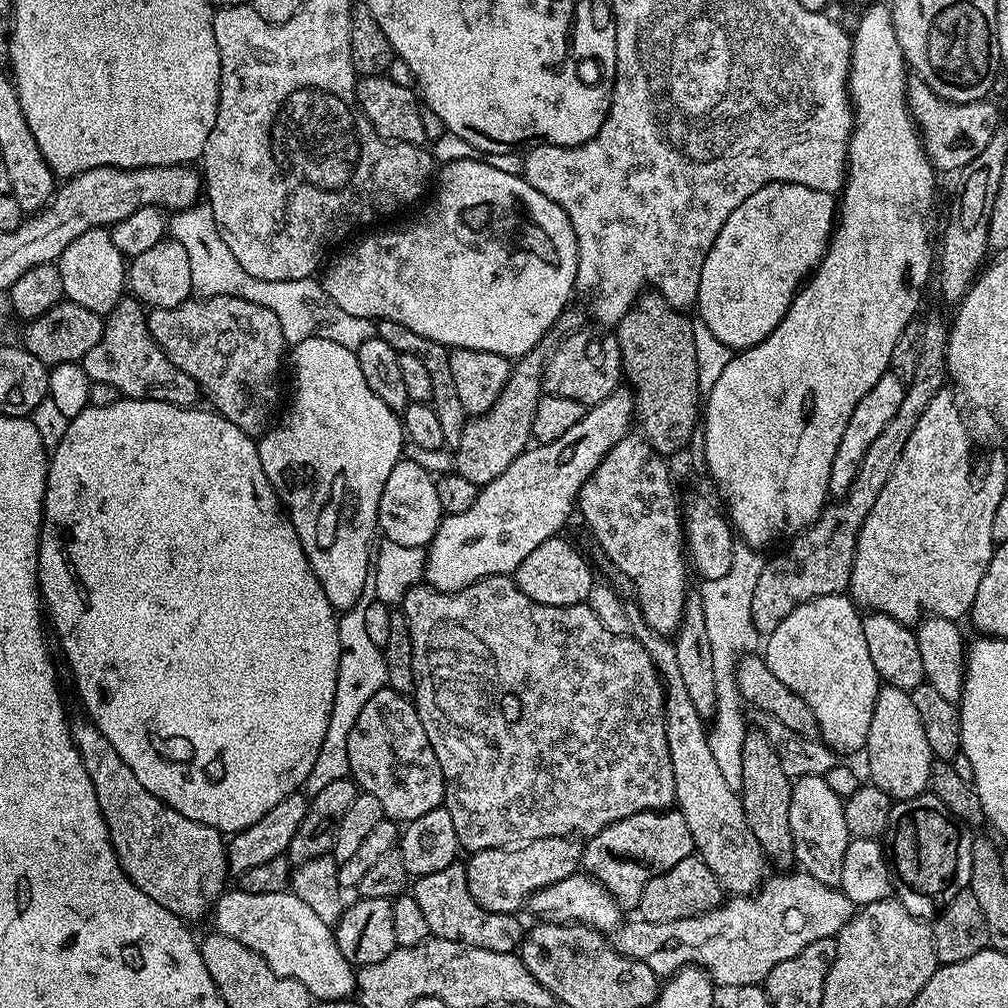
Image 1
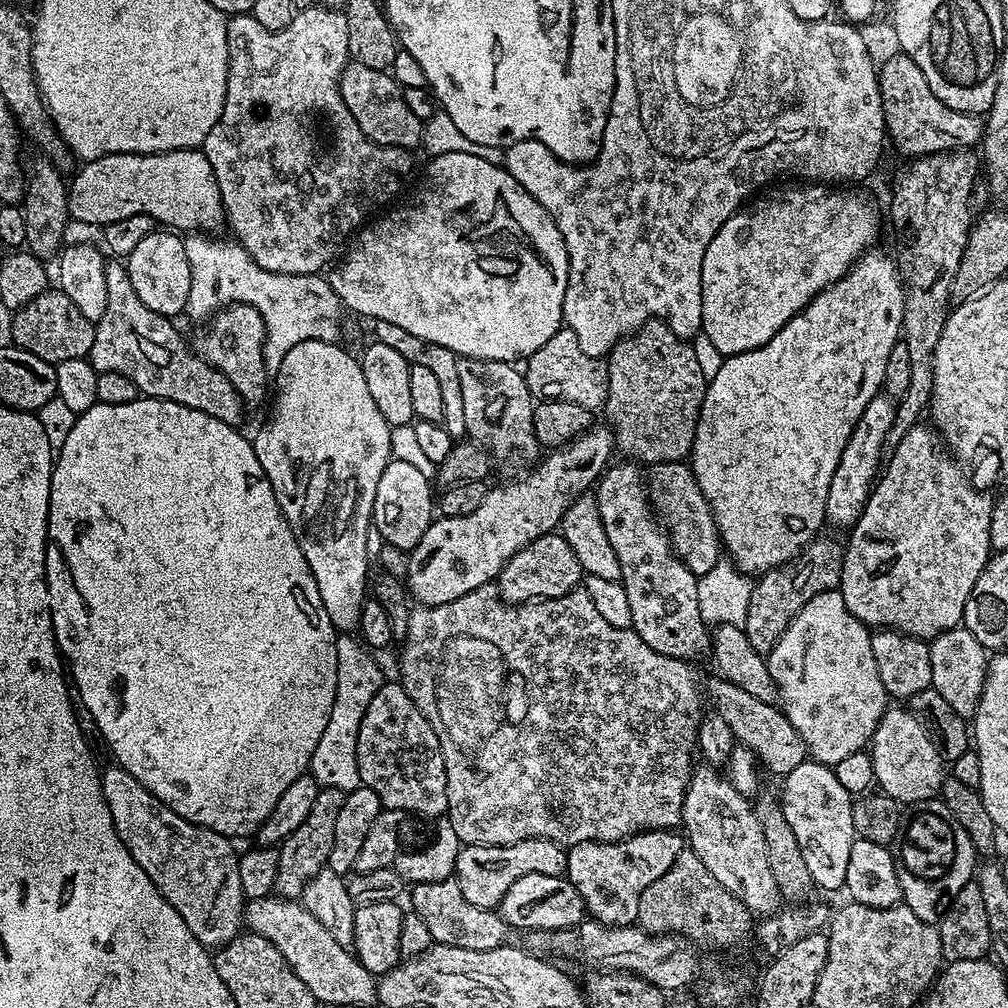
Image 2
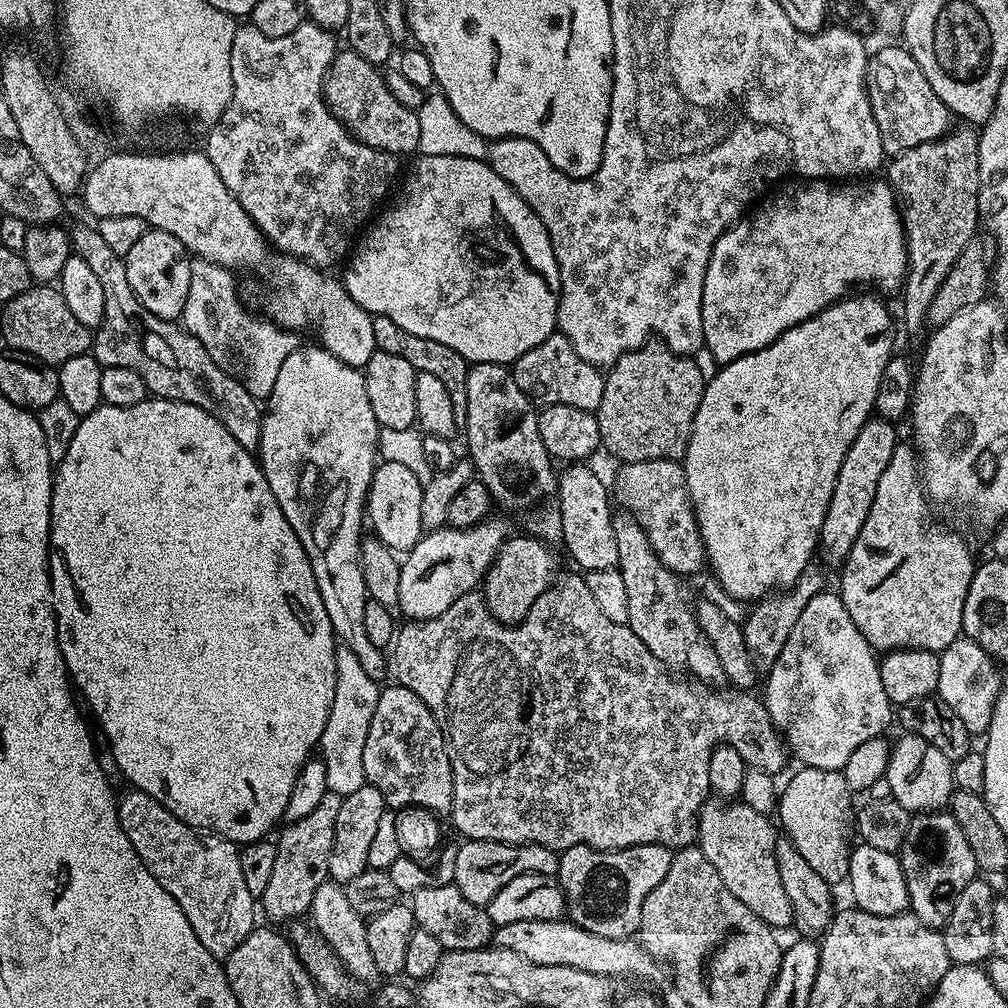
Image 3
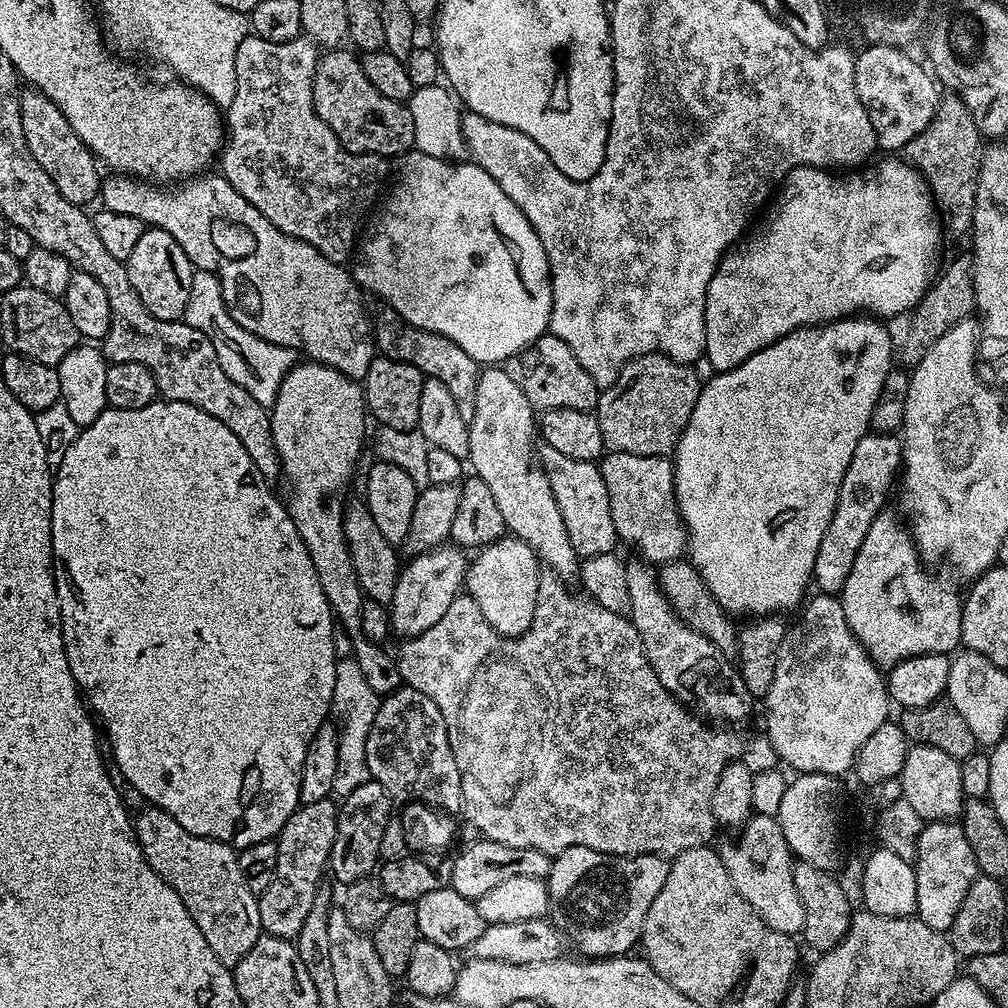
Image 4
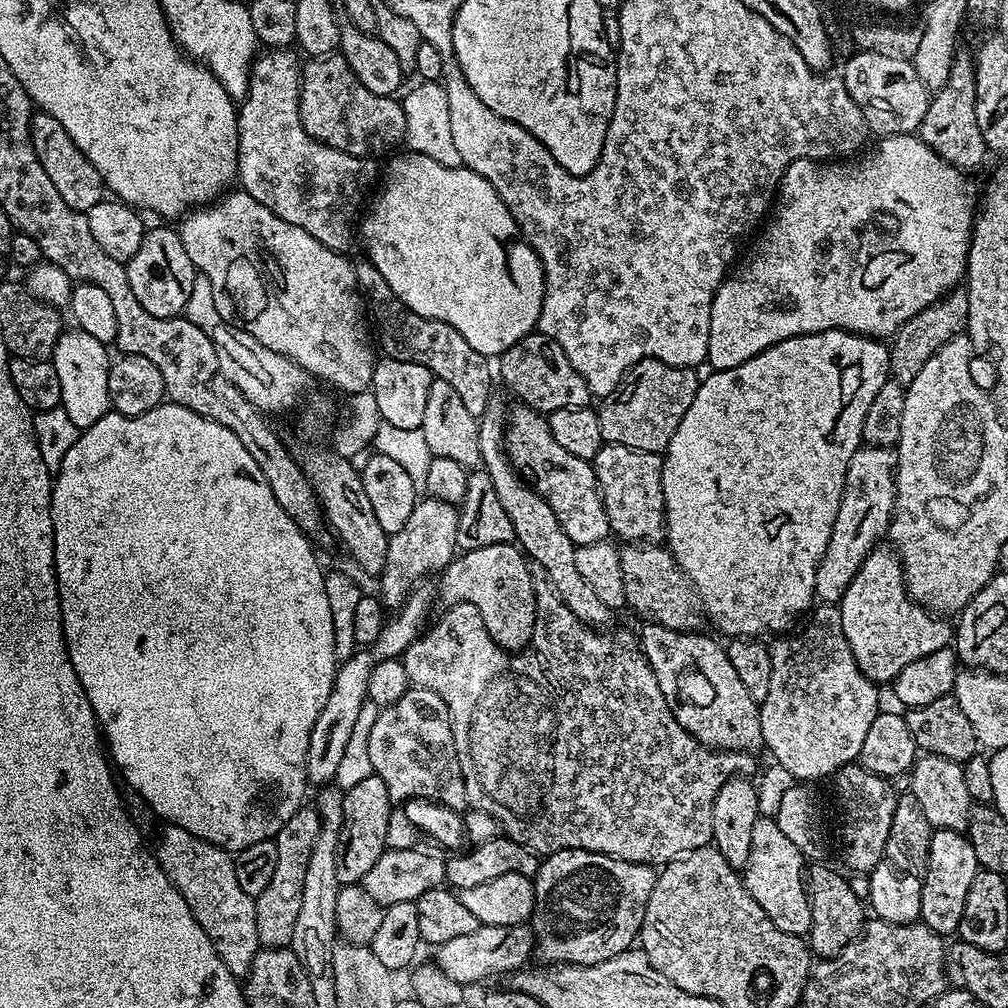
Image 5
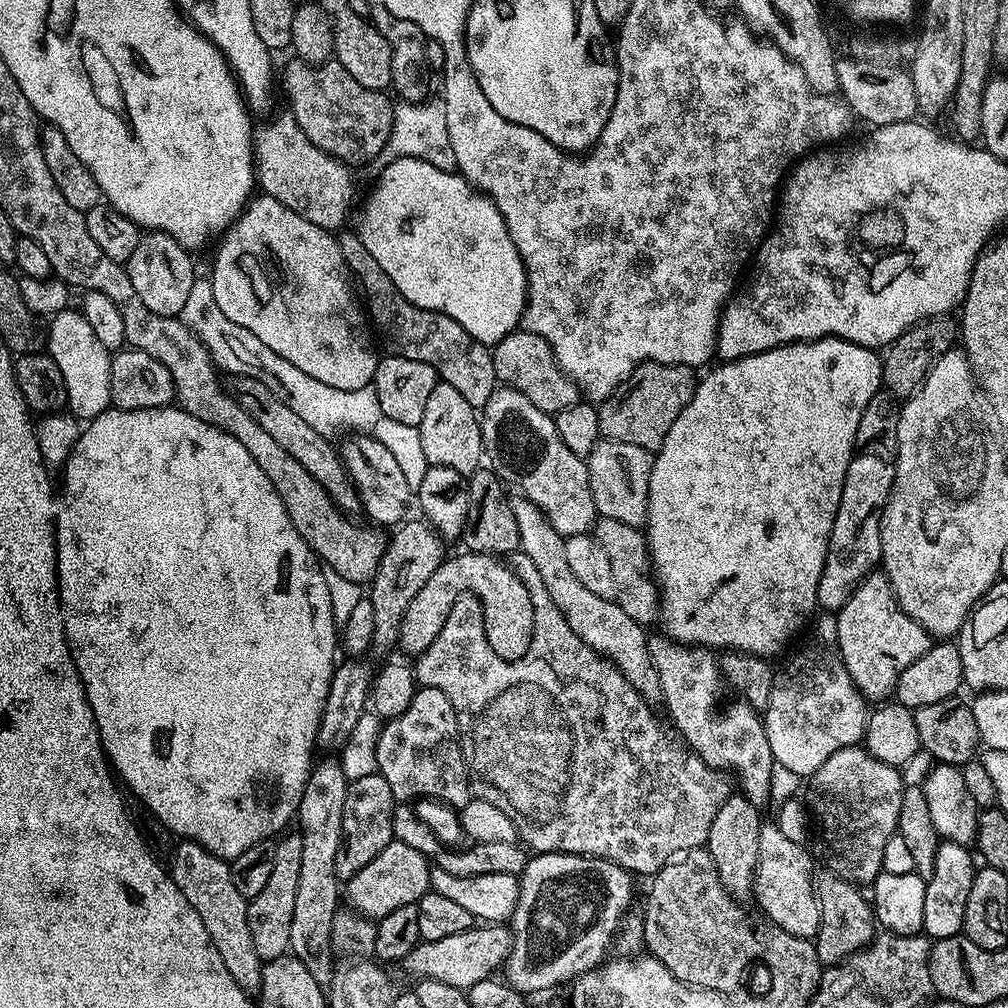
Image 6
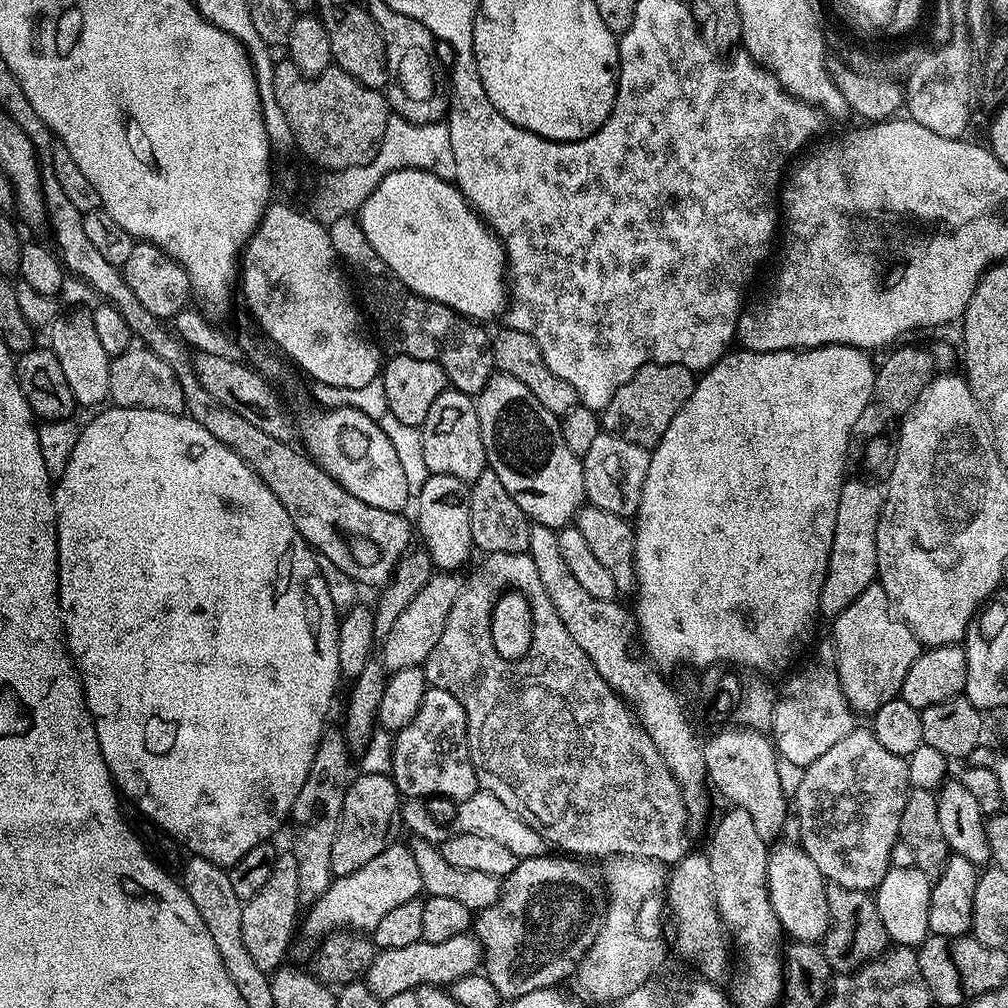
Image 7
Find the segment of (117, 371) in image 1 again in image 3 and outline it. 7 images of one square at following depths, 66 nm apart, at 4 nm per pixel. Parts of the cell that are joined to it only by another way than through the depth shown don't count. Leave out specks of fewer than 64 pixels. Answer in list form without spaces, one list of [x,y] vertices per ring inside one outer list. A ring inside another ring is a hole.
[[[95,227],[80,228],[76,233],[73,231],[70,236],[70,244],[75,255],[81,256],[89,263],[90,270],[94,270],[98,282],[102,282],[102,294],[106,297],[104,317],[99,328],[95,329],[94,343],[90,349],[101,368],[126,366],[138,370],[138,374],[142,374],[142,382],[146,382],[148,391],[153,397],[162,400],[177,400],[198,406],[214,418],[218,418],[218,422],[222,422],[222,426],[226,426],[226,430],[230,430],[230,434],[234,434],[234,438],[238,438],[238,442],[243,448],[259,449],[262,408],[261,405],[256,405],[259,404],[257,397],[251,396],[239,379],[235,380],[226,369],[220,368],[219,362],[208,353],[209,345],[184,331],[179,323],[158,318],[154,314],[150,314],[150,310],[146,310],[146,306],[142,306],[142,302],[134,294],[130,282],[126,278],[124,257],[114,254],[114,250],[110,250],[110,245],[104,241],[102,234],[96,232]]]

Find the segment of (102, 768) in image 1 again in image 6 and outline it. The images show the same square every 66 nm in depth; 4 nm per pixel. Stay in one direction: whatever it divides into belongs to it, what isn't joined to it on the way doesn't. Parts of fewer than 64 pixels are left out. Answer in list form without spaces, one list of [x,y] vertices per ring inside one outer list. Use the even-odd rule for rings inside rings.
[[[181,839],[177,844],[180,845],[173,850],[170,863],[173,882],[178,890],[182,890],[186,902],[198,910],[198,918],[202,918],[202,926],[206,926],[210,942],[214,942],[226,970],[230,970],[230,978],[238,982],[243,992],[259,993],[264,967],[260,955],[254,950],[254,938],[250,938],[248,901],[234,887],[229,861],[218,859],[210,854],[210,850],[198,846],[193,840]]]

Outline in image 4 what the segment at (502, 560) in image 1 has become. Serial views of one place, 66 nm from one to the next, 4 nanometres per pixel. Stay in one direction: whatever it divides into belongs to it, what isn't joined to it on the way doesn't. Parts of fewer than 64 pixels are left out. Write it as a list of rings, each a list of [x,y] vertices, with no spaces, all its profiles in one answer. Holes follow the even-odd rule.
[[[445,542],[429,552],[422,552],[411,557],[412,561],[405,563],[396,579],[394,598],[390,605],[388,617],[392,623],[392,632],[400,638],[420,636],[434,622],[439,622],[442,614],[450,610],[450,602],[461,595],[464,588],[464,575],[468,573],[469,557],[459,547]]]

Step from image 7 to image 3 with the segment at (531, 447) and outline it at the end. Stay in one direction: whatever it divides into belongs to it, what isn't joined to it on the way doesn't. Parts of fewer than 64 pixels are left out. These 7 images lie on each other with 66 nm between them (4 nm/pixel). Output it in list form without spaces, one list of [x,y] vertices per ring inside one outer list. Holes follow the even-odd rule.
[[[572,462],[558,476],[558,507],[562,518],[562,547],[572,555],[580,570],[606,570],[618,565],[618,542],[614,539],[612,518],[614,509],[610,488],[600,481],[600,476],[583,463]]]

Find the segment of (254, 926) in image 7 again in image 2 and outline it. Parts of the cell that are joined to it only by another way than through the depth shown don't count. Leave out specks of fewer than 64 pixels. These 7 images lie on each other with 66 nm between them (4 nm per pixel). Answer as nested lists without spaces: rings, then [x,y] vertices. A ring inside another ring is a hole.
[[[321,787],[310,814],[306,814],[306,822],[302,822],[302,826],[298,826],[298,830],[294,830],[294,834],[287,836],[284,843],[279,845],[278,882],[275,890],[277,897],[293,901],[303,897],[306,882],[325,868],[334,846],[334,825],[342,811],[345,795],[342,789]]]

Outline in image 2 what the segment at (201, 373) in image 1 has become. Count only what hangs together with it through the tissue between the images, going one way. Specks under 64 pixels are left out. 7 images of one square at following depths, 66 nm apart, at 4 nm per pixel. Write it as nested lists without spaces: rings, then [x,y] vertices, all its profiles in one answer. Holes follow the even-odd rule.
[[[229,304],[215,313],[208,332],[206,359],[234,386],[245,402],[260,400],[270,388],[270,373],[264,364],[264,319],[249,304]]]

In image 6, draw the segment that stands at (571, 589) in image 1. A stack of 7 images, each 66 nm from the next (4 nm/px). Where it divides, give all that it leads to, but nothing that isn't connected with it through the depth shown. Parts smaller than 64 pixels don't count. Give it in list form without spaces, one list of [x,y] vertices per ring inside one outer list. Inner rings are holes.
[[[460,550],[457,556],[449,555],[434,570],[433,576],[423,584],[422,590],[414,594],[400,627],[399,651],[409,652],[412,658],[425,652],[438,638],[454,602],[465,593],[471,594],[484,607],[484,618],[488,630],[488,641],[503,660],[517,660],[530,650],[534,638],[534,602],[530,590],[522,586],[522,578],[501,557],[487,556],[481,552]]]

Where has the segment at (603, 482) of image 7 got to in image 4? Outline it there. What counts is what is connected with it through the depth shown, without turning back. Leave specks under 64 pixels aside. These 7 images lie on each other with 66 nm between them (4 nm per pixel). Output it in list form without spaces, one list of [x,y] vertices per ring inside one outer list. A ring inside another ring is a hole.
[[[608,452],[599,461],[602,482],[606,482],[606,494],[610,498],[610,518],[617,537],[637,548],[639,555],[649,565],[659,566],[679,560],[686,552],[686,533],[676,504],[676,487],[672,473],[673,461],[668,456],[643,456],[625,452]]]

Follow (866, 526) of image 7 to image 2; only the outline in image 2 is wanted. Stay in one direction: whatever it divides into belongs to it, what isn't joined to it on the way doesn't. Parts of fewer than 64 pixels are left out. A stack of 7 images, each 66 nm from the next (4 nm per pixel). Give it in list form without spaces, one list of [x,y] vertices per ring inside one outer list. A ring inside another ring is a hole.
[[[881,394],[868,403],[866,410],[862,410],[862,418],[858,418],[850,434],[850,442],[846,442],[842,458],[838,458],[838,470],[834,470],[834,478],[830,482],[830,494],[826,498],[824,511],[829,525],[837,524],[838,527],[844,528],[843,530],[848,530],[858,522],[882,468],[882,457],[886,452],[890,426],[894,426],[896,406],[897,401],[893,397]]]

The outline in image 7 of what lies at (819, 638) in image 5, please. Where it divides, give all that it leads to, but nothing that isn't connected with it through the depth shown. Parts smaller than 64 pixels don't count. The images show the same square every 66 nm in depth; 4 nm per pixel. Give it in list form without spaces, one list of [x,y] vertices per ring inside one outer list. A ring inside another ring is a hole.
[[[828,646],[821,650],[817,660],[802,665],[784,685],[782,683],[779,685],[770,736],[776,745],[779,759],[789,760],[807,768],[809,764],[822,758],[822,754],[826,754],[830,746],[842,742],[842,738],[846,738],[846,734],[850,734],[857,724],[857,713],[853,712],[848,704],[846,694],[840,685],[840,675],[836,673],[836,649]]]

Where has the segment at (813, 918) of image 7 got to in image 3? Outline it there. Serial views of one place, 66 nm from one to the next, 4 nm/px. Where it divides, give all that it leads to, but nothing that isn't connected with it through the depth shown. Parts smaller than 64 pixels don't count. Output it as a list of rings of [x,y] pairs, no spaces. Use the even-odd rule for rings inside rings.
[[[709,799],[700,809],[698,847],[702,854],[706,854],[706,858],[710,858],[710,866],[718,870],[718,878],[726,882],[726,890],[730,890],[730,894],[734,894],[742,906],[758,914],[758,918],[762,918],[762,922],[766,922],[773,930],[781,930],[793,923],[792,907],[790,898],[786,898],[786,889],[778,874],[778,862],[774,858],[778,828],[768,819],[765,813],[743,802]]]

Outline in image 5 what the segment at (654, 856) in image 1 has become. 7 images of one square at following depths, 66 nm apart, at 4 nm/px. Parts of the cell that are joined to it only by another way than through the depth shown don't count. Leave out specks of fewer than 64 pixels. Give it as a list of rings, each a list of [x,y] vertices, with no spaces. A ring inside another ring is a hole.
[[[571,848],[547,853],[539,861],[534,877],[536,905],[530,917],[530,927],[535,959],[548,966],[597,964],[629,951],[637,943],[646,914],[646,902],[650,902],[657,875],[653,865],[631,864],[597,852]]]

